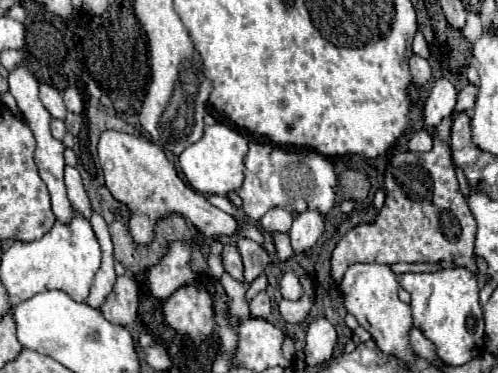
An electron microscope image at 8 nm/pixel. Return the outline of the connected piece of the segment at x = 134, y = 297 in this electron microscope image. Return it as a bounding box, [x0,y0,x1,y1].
[100,275,138,325]

